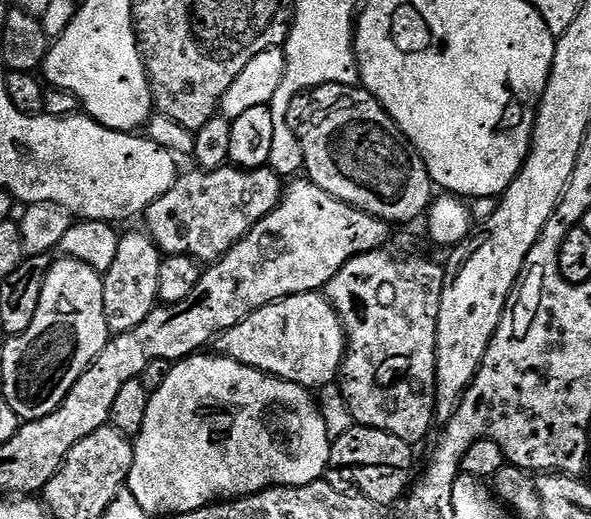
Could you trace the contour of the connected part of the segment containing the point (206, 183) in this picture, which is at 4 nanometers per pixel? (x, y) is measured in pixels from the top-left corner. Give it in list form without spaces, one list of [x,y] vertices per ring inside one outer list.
[[[224,166],[210,170],[194,170],[195,172],[184,171],[173,182],[173,186],[157,202],[148,206],[145,213],[146,231],[155,240],[155,245],[160,252],[168,256],[193,257],[194,260],[210,266],[220,260],[223,255],[238,240],[243,239],[247,233],[261,222],[279,204],[283,197],[285,187],[284,181],[275,172],[275,169],[268,166],[265,168],[237,168]]]

